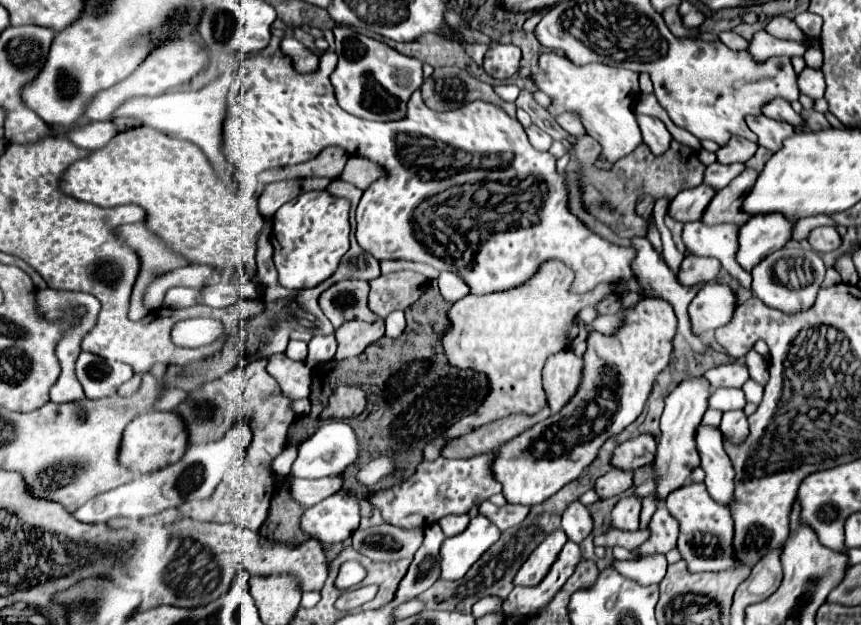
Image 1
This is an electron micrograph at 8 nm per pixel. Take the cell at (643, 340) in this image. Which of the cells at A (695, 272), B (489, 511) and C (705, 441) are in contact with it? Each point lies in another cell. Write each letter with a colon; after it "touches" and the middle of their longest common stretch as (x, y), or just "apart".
A: apart
B: touches (518, 504)
C: apart

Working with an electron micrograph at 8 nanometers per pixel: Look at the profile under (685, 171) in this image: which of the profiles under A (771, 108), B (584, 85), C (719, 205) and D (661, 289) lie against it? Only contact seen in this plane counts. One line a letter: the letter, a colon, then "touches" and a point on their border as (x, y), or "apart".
A: apart
B: touches (627, 154)
C: apart
D: touches (636, 235)

